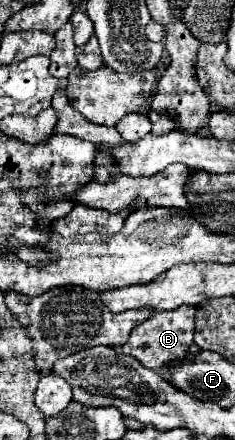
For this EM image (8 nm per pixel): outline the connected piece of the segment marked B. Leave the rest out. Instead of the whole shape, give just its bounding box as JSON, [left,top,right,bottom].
[121,306,195,370]

